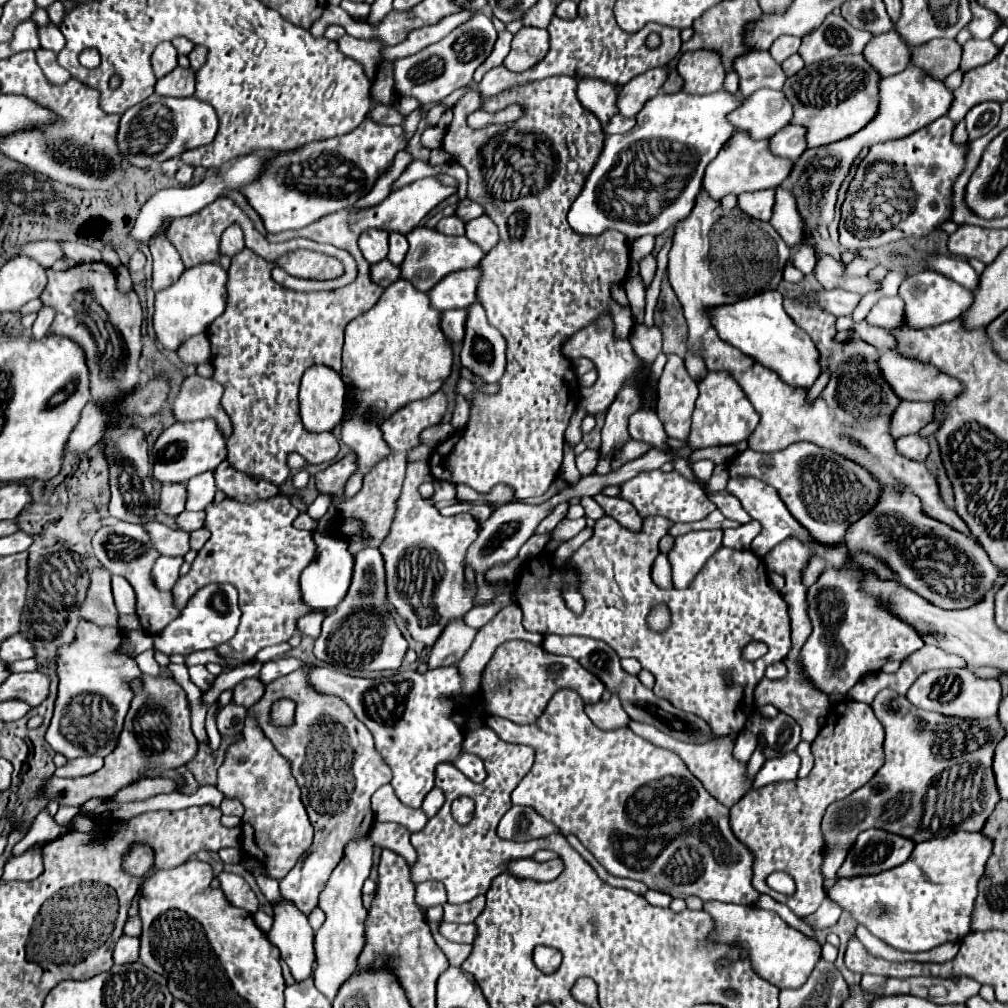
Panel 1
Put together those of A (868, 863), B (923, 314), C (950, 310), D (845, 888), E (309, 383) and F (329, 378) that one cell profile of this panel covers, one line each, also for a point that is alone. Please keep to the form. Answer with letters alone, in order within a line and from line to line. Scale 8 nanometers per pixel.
A
B C
D
E F

